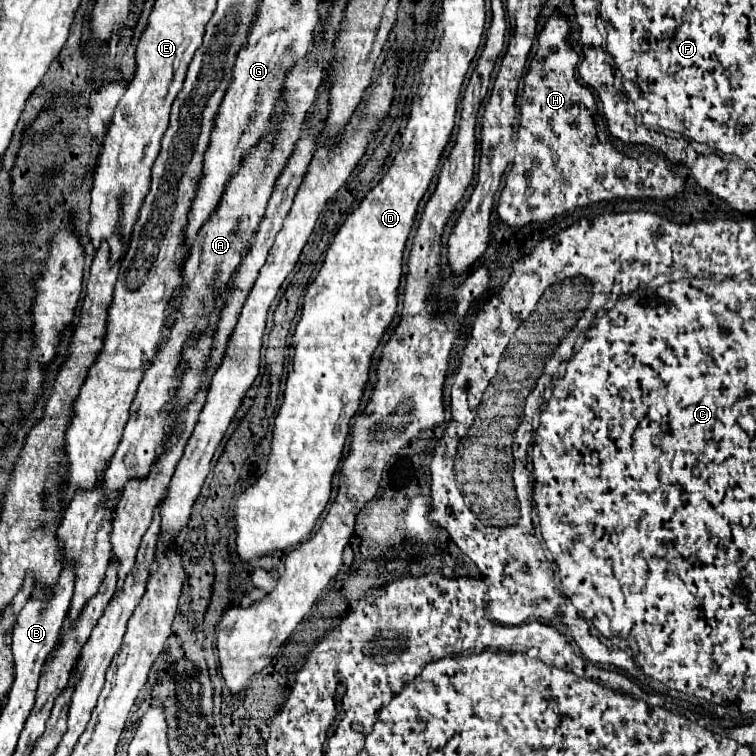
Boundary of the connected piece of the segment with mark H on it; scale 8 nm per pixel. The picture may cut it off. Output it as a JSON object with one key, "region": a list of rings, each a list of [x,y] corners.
{"region":[[[551,16],[545,22],[545,28],[539,32],[539,48],[535,58],[531,60],[529,72],[525,76],[523,96],[521,96],[521,126],[519,126],[519,146],[517,156],[511,166],[511,172],[505,174],[505,188],[499,200],[499,218],[507,226],[523,228],[529,222],[547,222],[553,216],[565,214],[579,206],[587,206],[593,202],[609,200],[609,198],[673,198],[683,190],[683,180],[675,176],[663,154],[647,152],[639,158],[629,158],[625,152],[605,150],[595,134],[597,106],[585,106],[585,102],[593,102],[593,94],[585,88],[577,76],[577,60],[579,56],[567,44],[569,20],[565,16]]]}

